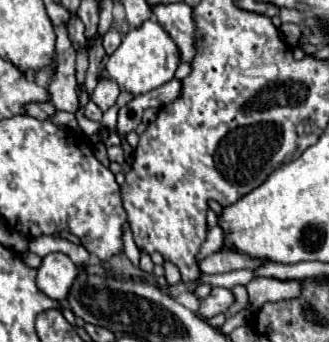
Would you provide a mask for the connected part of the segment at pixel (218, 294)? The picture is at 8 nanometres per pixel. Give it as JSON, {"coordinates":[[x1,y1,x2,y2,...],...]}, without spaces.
{"coordinates":[[213,288,211,294,203,300,199,300,199,310,195,312,195,316,199,316,201,320,209,320,221,312,227,312,229,306,233,304,233,294,227,288]]}

